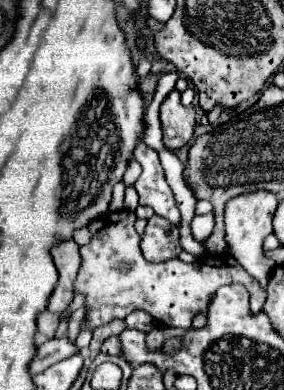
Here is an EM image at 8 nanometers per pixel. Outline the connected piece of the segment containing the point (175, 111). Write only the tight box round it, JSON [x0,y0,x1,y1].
[161,91,195,151]

